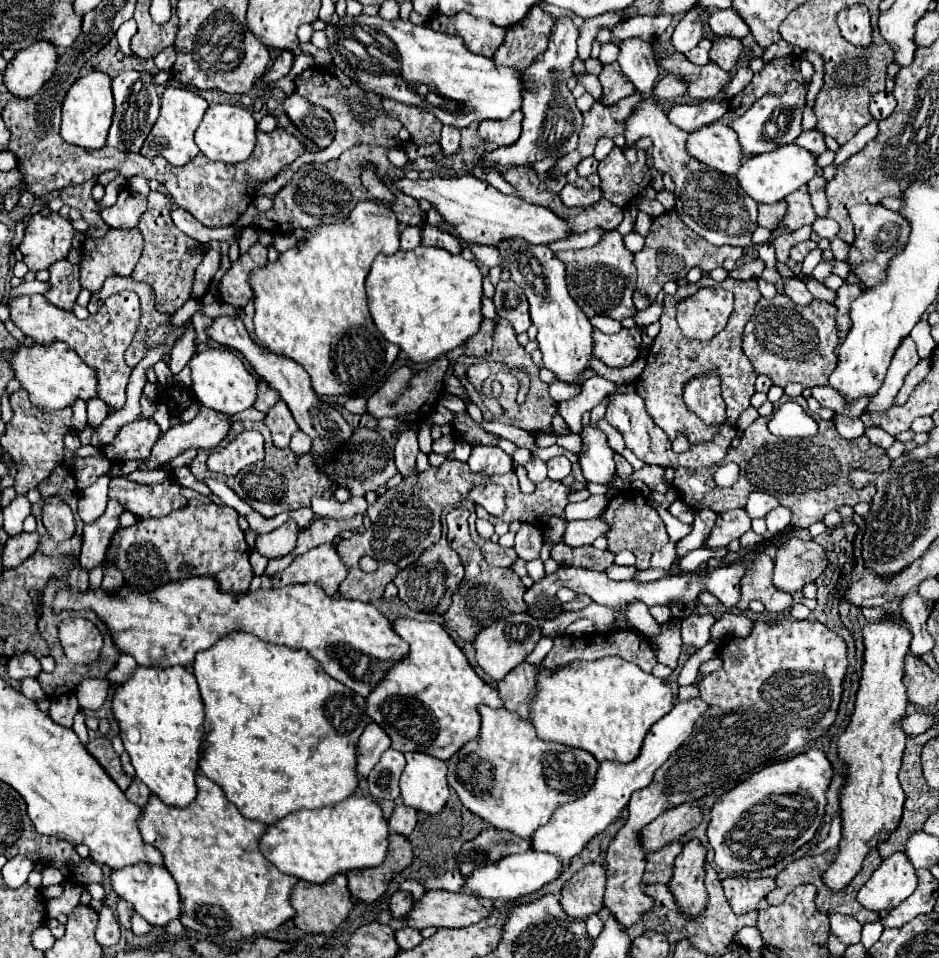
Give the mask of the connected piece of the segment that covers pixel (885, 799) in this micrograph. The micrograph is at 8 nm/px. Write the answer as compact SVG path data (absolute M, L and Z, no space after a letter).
M893 611L887 617L865 625L863 629L863 667L861 667L861 679L859 679L859 689L855 695L855 709L851 715L851 721L847 729L839 735L837 739L837 757L845 767L845 783L839 789L839 809L841 809L841 841L839 841L839 853L831 867L823 873L823 883L827 885L829 891L841 891L851 883L851 879L861 871L863 859L871 849L875 849L879 843L889 839L891 831L901 821L901 809L905 801L905 793L901 789L901 783L897 779L897 773L901 769L901 757L905 749L907 735L901 729L899 721L905 717L905 709L909 705L907 695L905 695L905 685L903 685L903 659L909 653L909 643L911 643L911 629L901 617L901 611Z

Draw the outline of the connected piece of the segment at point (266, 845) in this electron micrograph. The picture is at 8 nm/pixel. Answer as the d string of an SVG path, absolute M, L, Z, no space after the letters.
M347 797L341 803L315 811L295 811L283 821L267 825L259 851L283 873L307 883L325 883L349 869L377 867L387 855L387 823L381 807L371 797Z

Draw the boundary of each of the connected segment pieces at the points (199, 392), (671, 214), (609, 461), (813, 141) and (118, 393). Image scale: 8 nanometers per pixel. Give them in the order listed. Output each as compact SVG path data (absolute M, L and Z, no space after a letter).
M227 347L201 349L189 361L189 369L191 369L191 381L193 381L191 383L193 395L205 407L211 407L215 411L223 411L227 415L235 415L239 411L249 409L253 405L255 397L257 397L257 379L255 379L255 375Z
M667 211L653 219L651 229L645 237L645 247L639 253L635 253L637 289L633 293L633 303L637 309L647 309L655 301L655 295L663 289L663 285L667 281L685 279L687 271L693 267L699 267L703 273L709 273L713 269L721 267L721 263L727 257L737 261L741 255L743 255L741 247L731 247L731 245L715 247L715 245L707 243L705 239L695 235L691 229L687 229L675 211Z
M583 425L579 431L579 437L583 443L579 453L579 463L585 479L607 485L615 473L615 461L613 461L615 453L607 445L603 431L595 429L593 425Z
M813 129L813 131L803 131L803 133L799 135L799 139L795 139L795 145L803 147L803 149L807 149L807 151L811 151L811 153L817 153L817 155L821 155L821 153L827 149L825 143L823 143L823 133L819 133L817 129Z
M121 291L105 299L105 305L99 307L95 315L79 321L71 311L63 311L51 305L43 295L17 297L9 303L11 321L37 345L51 345L55 341L65 341L69 347L77 351L77 355L97 371L99 375L99 397L107 403L111 411L117 411L125 405L125 387L131 375L131 367L127 367L123 355L129 347L137 323L139 323L139 297L133 291Z

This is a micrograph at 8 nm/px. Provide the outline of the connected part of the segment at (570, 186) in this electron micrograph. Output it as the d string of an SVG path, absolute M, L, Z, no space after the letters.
M577 177L573 183L567 183L563 187L563 191L559 193L561 201L567 205L567 207L587 207L587 205L593 205L601 199L601 189L599 187L593 187L587 183L587 179L583 177Z

